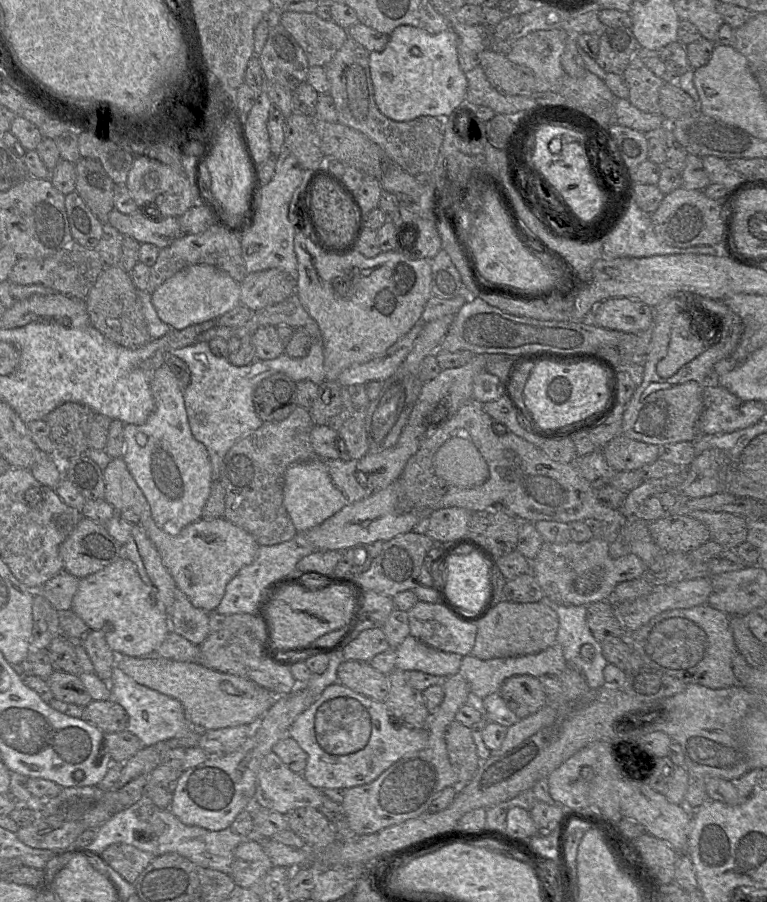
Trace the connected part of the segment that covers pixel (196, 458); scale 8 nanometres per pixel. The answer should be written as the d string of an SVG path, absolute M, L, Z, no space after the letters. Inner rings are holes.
M167 365L160 366L150 382L155 408L144 424L124 424L122 459L149 503L155 523L170 534L203 517L212 485L212 465L203 443L192 434L184 402L183 387Z

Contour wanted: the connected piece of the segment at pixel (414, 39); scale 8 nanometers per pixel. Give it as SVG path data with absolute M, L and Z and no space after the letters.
M400 25L397 26L392 33L389 35L389 41L386 47L382 51L372 51L369 54L369 68L370 75L373 83L374 99L379 111L394 121L409 121L419 116L435 116L440 119L445 119L450 116L454 116L456 122L456 115L461 111L465 103L465 97L467 92L467 79L465 73L460 68L458 62L458 45L459 37L453 29L449 28L443 32L433 34L429 33L424 29L414 27L411 25Z

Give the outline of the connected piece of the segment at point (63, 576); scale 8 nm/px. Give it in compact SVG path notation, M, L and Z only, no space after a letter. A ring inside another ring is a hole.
M63 569L39 590L32 591L40 592L57 611L66 611L72 607L72 600L77 592L79 580Z

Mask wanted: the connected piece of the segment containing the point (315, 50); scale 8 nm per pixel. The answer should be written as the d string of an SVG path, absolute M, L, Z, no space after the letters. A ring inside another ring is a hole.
M280 11L280 24L303 49L310 66L325 66L348 38L347 29L333 20L324 20L315 12Z

